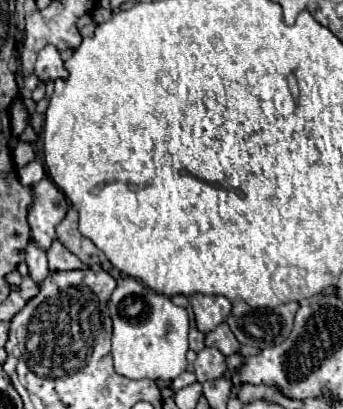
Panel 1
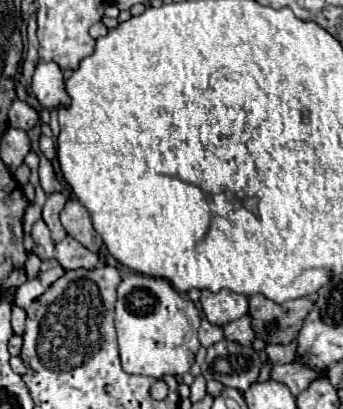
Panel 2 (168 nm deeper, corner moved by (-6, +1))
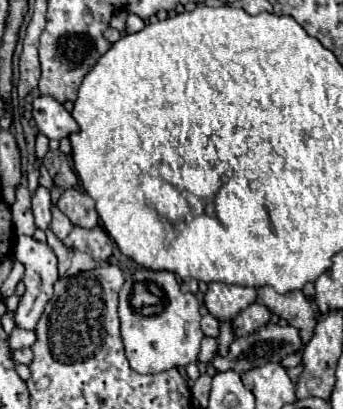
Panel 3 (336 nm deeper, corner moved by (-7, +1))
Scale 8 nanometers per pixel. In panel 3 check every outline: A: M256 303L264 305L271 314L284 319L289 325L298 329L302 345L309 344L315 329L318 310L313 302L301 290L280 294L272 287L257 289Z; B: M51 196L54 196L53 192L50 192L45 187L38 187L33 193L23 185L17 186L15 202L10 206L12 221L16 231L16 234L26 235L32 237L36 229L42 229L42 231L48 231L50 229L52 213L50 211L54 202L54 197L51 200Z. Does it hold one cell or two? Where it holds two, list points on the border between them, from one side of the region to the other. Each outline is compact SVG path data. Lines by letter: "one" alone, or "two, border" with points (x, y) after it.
A: one
B: two, border (33, 194), (31, 211), (33, 224), (36, 228)

